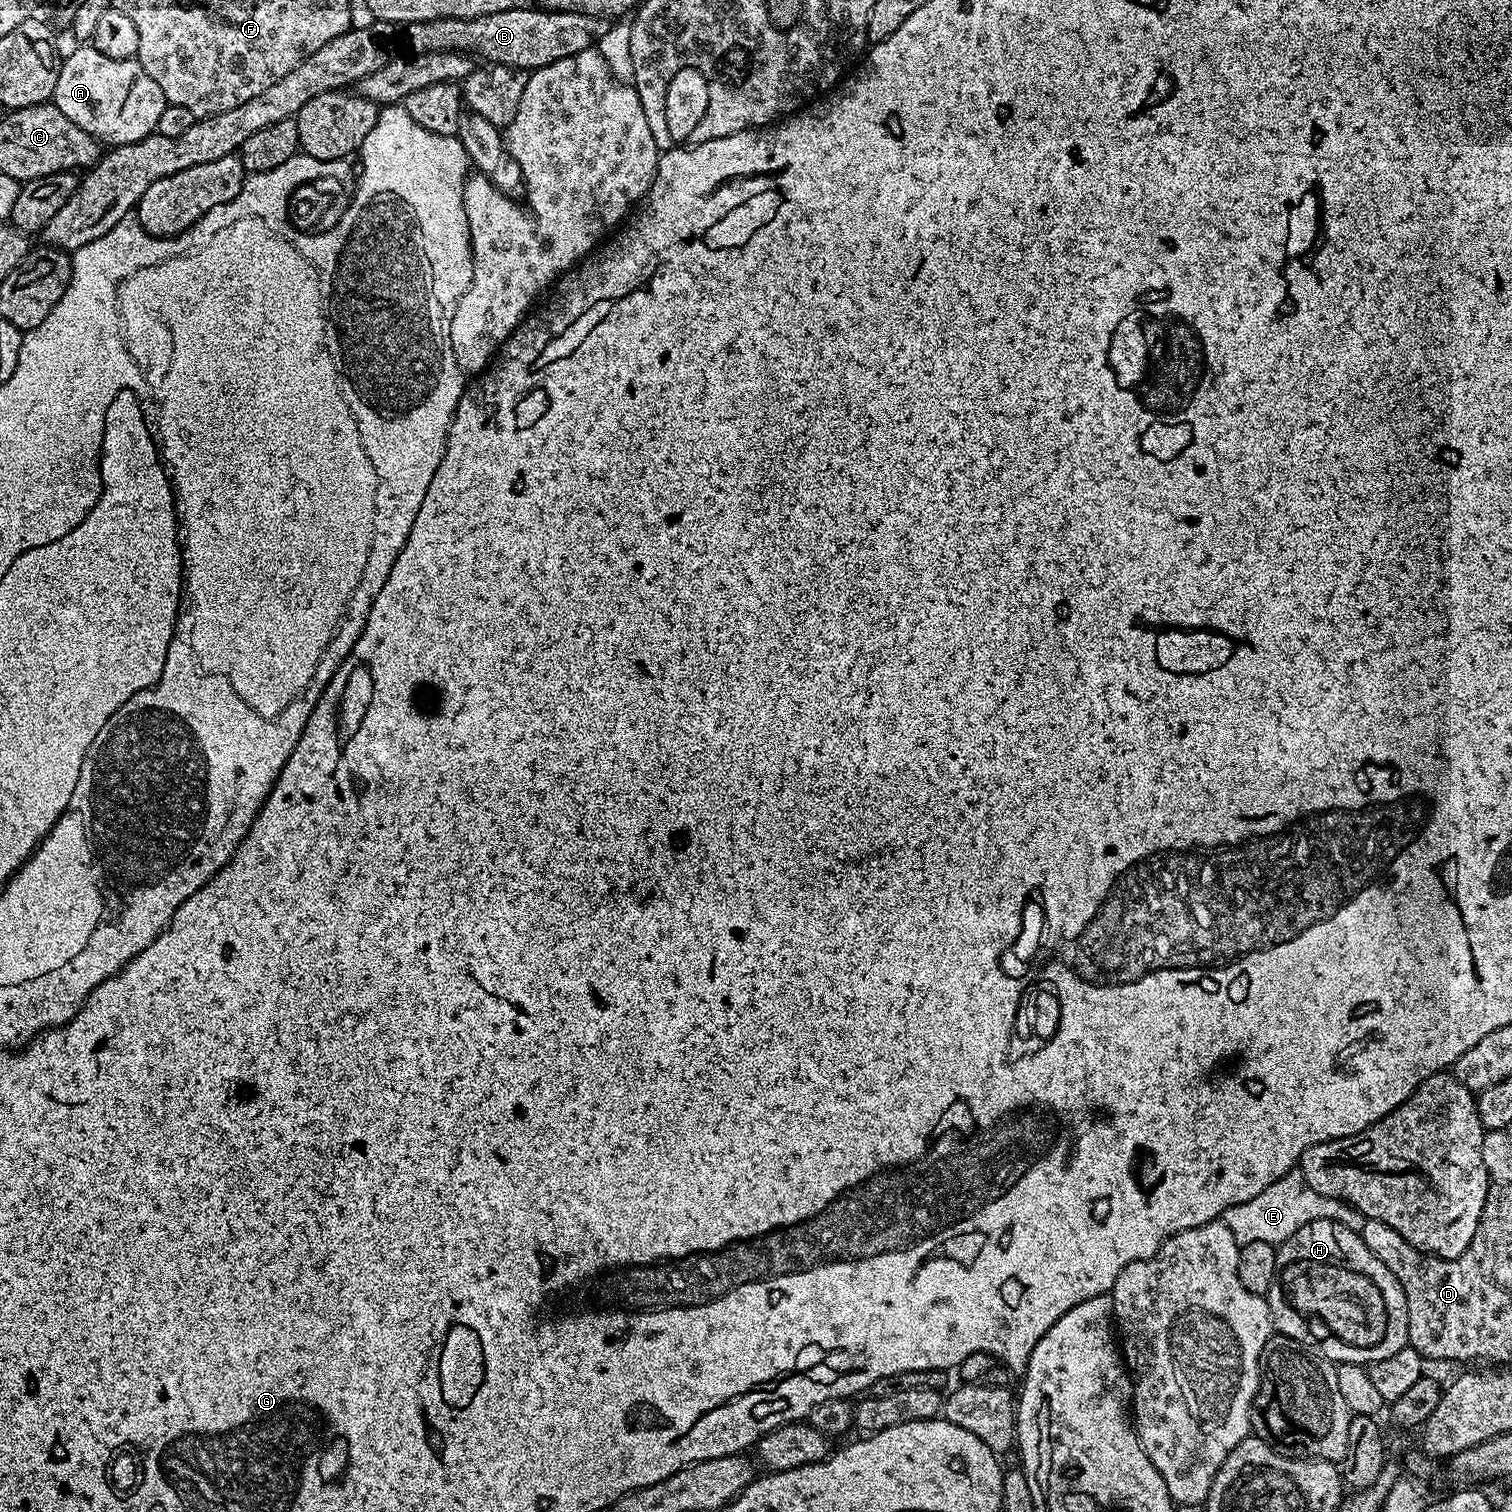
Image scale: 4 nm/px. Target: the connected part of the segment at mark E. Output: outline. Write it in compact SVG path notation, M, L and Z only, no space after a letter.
M1293 1170L1266 1186L1266 1190L1258 1194L1258 1198L1250 1198L1250 1202L1227 1208L1222 1223L1230 1230L1230 1234L1234 1234L1239 1245L1246 1242L1270 1242L1279 1246L1285 1244L1298 1230L1302 1230L1302 1226L1312 1220L1336 1220L1342 1226L1360 1233L1365 1219L1357 1208L1334 1198L1326 1198L1308 1188L1304 1184L1303 1175L1298 1170Z

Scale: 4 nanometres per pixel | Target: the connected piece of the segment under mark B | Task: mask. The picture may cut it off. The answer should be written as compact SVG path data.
M543 7L511 8L498 14L488 14L478 18L438 18L427 20L421 24L401 25L391 24L385 20L373 19L370 26L365 28L349 28L347 32L338 34L338 38L330 38L326 46L314 50L310 58L298 62L286 78L278 78L274 86L262 90L258 98L250 98L250 102L242 102L242 106L234 106L234 110L226 110L222 114L214 114L197 119L184 134L176 138L166 138L157 134L142 138L133 144L117 144L111 150L105 151L100 159L80 176L80 185L66 198L66 206L46 222L42 233L43 243L50 248L60 248L63 252L74 253L82 246L102 238L109 230L114 230L118 222L122 222L135 209L136 203L158 182L158 178L166 178L170 174L178 174L178 170L190 170L190 166L202 166L202 162L214 162L217 158L226 158L239 153L242 142L258 134L265 126L274 126L274 122L290 120L310 102L310 98L318 98L318 94L339 92L359 85L366 74L374 74L374 70L382 70L386 62L390 62L397 55L400 48L400 32L404 32L404 44L409 53L414 52L464 52L467 56L479 58L484 64L501 64L511 68L535 70L542 66L550 66L550 62L558 62L562 58L570 58L570 54L578 54L582 50L599 45L602 34L610 27L609 21L602 16L583 16L577 12L554 12Z

